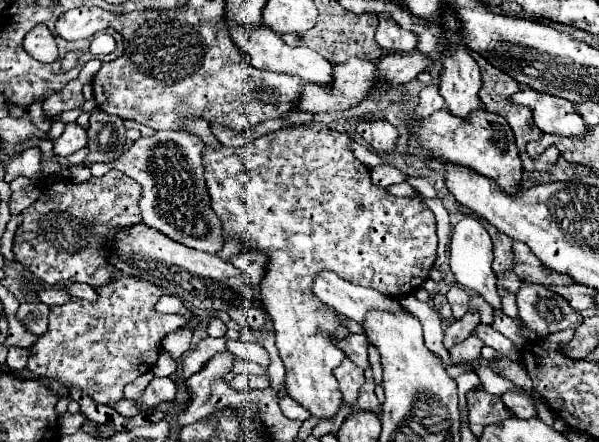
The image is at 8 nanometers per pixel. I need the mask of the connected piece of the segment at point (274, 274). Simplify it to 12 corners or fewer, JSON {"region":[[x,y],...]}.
{"region":[[322,122],[202,152],[224,238],[268,256],[286,390],[318,420],[350,332],[328,268],[402,298],[438,244]]}

